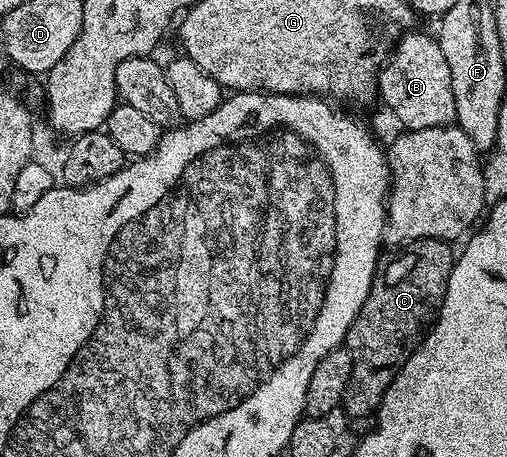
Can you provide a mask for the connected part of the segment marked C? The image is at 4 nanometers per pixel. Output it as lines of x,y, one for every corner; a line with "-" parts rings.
420,238
408,243
389,263
382,265
373,278
367,300
363,308
355,316
351,328
347,332
343,346
351,352
353,367
349,383
345,389
345,395
341,401
346,414
350,419
365,418
376,415
379,404
397,373
403,368
403,364
417,350
430,326
433,325
437,311
447,288
449,272
455,261
455,250
444,238

